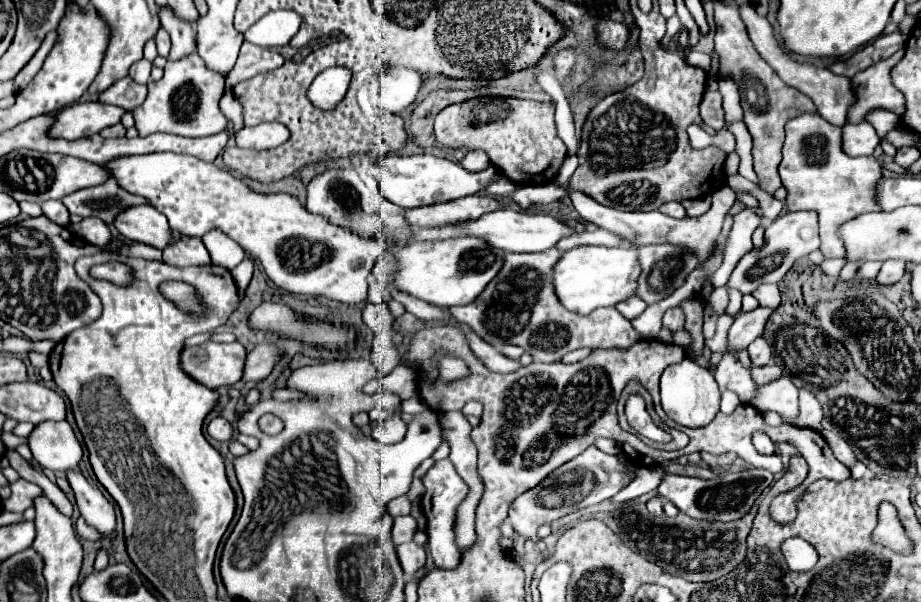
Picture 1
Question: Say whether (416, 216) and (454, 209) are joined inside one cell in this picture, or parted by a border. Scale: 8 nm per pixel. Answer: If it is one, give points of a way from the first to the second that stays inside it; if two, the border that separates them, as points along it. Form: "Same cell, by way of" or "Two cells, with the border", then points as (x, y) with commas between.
Same cell, by way of (435, 214)

